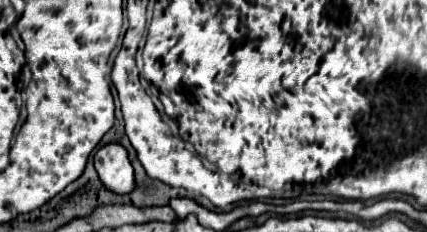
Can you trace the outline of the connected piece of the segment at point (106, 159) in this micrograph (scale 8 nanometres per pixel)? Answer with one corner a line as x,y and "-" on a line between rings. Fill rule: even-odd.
107,143
103,145
95,157
95,169
99,173
99,179
109,191
115,193
127,193
133,191
133,167
127,159
127,149
119,143

